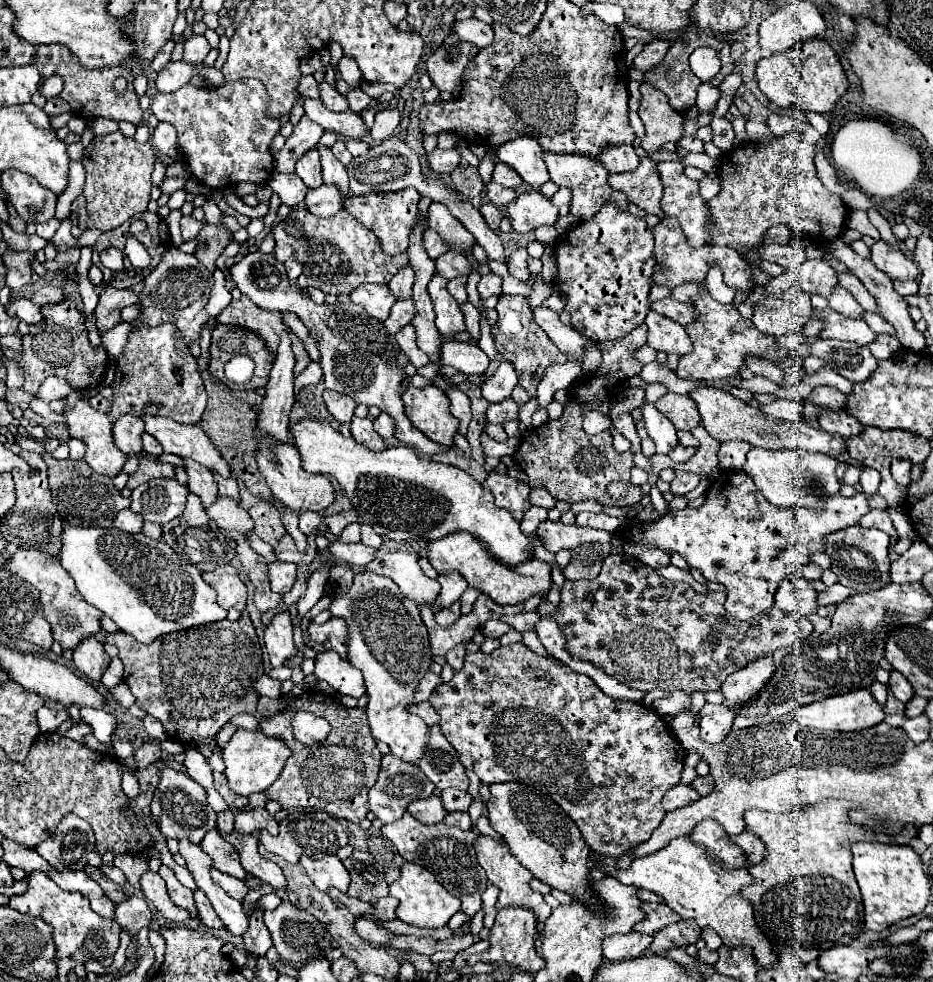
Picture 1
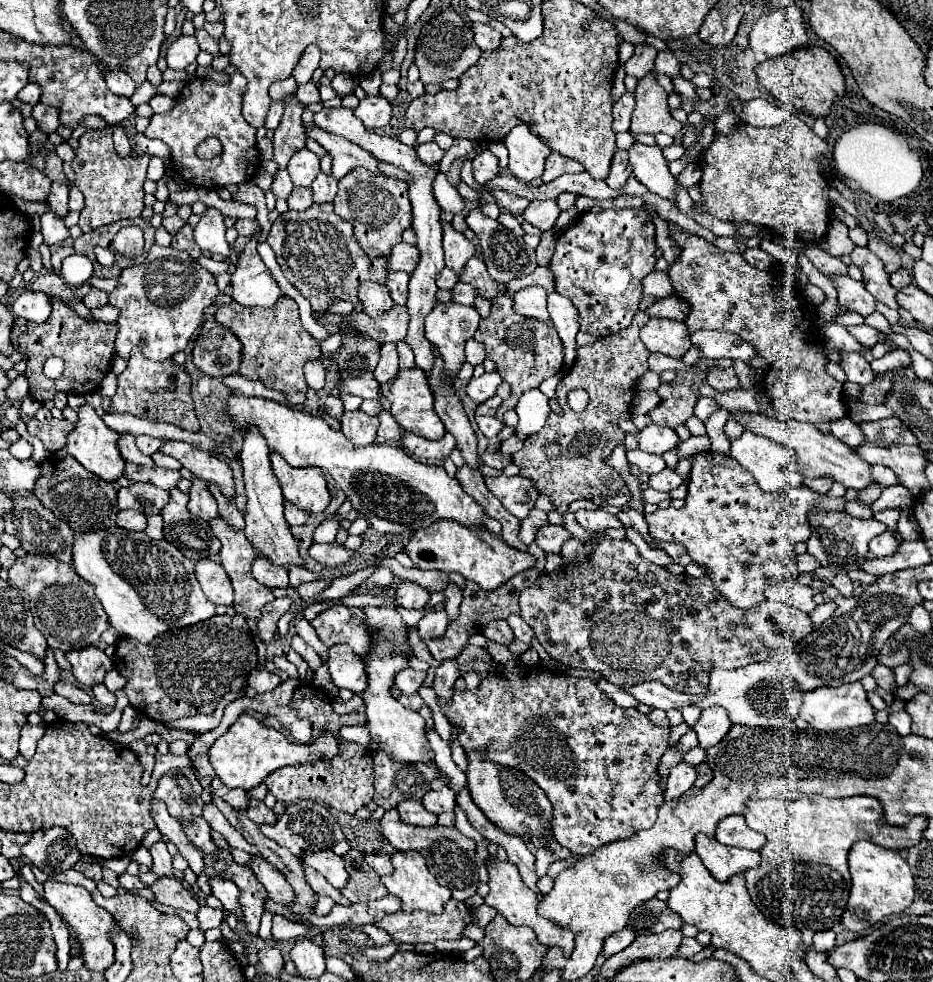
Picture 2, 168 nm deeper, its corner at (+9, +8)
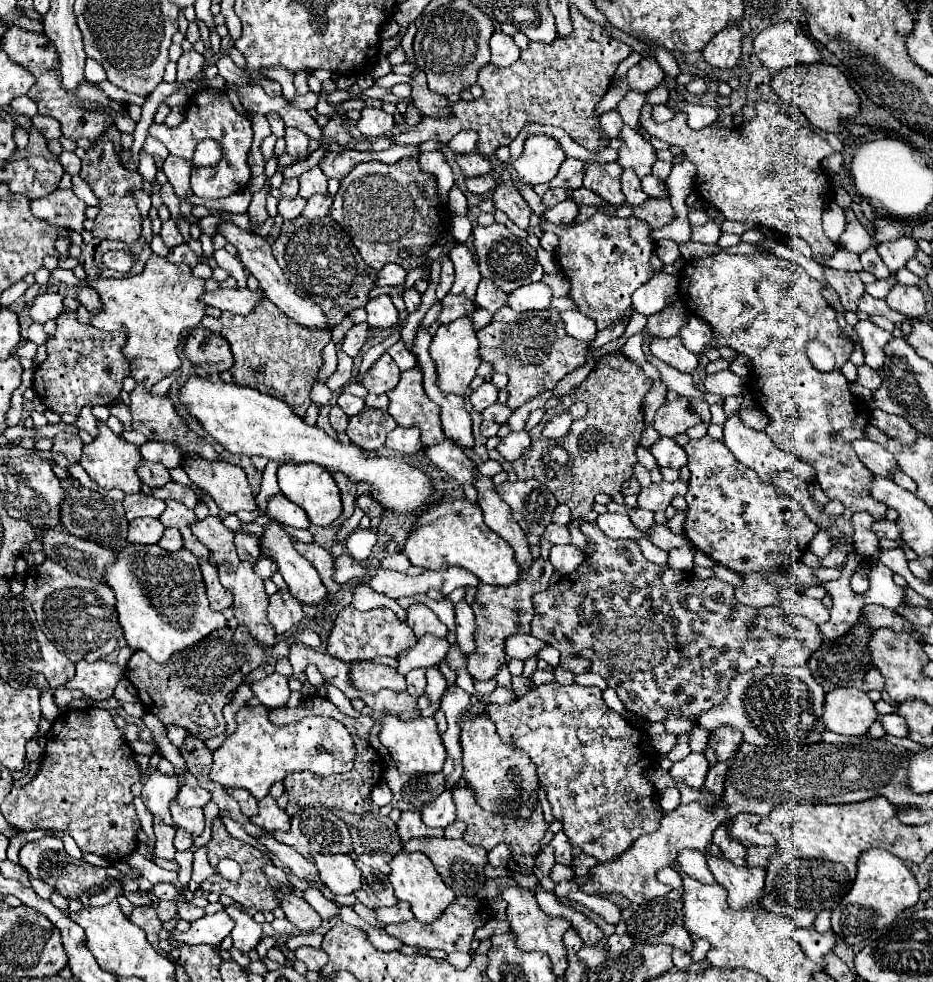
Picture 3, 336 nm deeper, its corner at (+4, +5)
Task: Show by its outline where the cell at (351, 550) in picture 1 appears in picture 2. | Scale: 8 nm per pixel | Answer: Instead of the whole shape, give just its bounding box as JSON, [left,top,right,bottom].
[310,541,352,567]

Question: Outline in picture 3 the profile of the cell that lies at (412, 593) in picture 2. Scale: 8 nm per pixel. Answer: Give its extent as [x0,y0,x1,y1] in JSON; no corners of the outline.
[407,604,447,638]

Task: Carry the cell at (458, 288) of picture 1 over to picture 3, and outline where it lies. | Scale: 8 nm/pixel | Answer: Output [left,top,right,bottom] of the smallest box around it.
[437,256,453,300]

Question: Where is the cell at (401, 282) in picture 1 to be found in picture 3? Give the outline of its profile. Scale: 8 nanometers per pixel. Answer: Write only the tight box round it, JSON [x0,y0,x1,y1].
[403,288,421,312]

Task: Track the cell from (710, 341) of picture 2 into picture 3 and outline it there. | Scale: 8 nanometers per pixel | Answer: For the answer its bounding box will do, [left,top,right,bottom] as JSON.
[679,316,711,356]

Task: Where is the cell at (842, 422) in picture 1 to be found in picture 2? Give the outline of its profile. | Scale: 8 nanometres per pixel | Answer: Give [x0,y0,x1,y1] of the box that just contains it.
[830,417,864,449]

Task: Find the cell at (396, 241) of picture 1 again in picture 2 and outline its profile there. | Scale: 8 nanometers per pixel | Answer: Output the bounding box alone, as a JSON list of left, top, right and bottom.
[334,171,412,257]

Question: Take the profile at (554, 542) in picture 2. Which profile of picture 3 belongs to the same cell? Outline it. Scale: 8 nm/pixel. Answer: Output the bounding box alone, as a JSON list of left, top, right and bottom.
[549,544,585,576]

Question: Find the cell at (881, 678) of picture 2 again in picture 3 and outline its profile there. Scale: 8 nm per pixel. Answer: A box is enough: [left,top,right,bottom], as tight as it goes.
[861,668,883,692]

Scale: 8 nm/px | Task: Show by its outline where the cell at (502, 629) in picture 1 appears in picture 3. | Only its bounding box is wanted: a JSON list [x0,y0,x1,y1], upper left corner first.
[505,634,545,660]

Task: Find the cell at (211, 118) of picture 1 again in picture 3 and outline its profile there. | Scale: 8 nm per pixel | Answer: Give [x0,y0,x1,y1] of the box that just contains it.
[149,88,253,198]

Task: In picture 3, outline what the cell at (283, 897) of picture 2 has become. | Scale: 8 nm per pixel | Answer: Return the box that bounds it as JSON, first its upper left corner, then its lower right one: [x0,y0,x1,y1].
[277,894,321,932]

